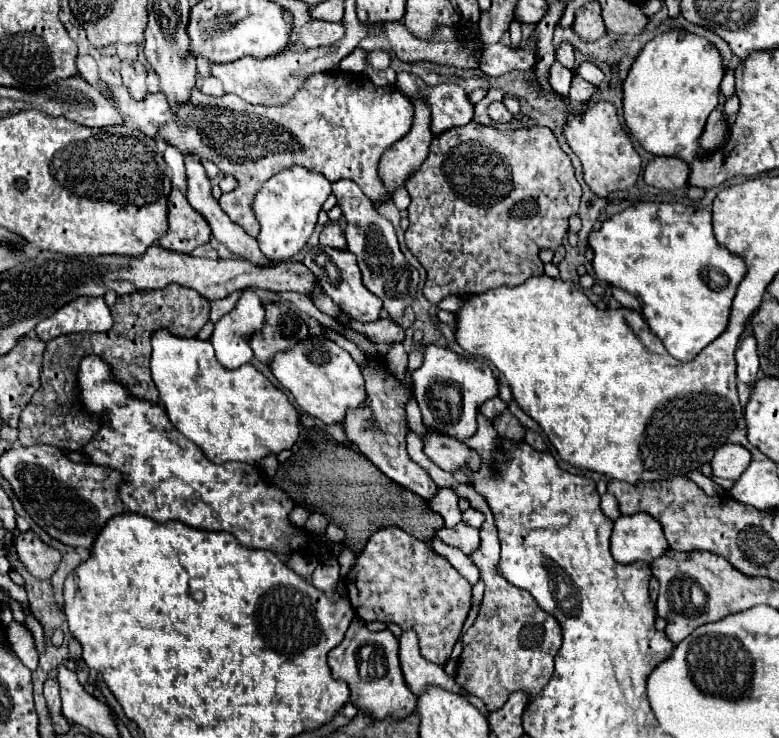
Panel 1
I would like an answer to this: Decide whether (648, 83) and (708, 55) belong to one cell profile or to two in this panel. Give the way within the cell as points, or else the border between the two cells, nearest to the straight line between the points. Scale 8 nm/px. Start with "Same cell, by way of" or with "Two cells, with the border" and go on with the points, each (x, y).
Same cell, by way of (672, 78)

